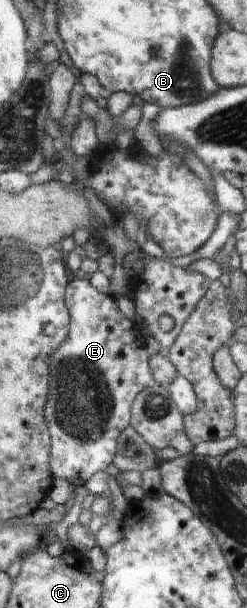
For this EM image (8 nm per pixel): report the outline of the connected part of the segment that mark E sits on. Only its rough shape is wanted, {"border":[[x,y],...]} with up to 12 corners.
{"border":[[68,282],[49,361],[54,479],[113,471],[151,356],[112,295]]}

